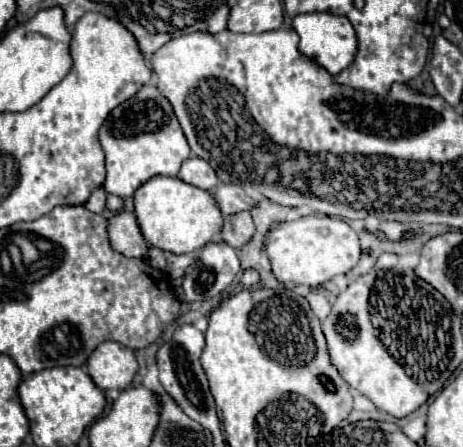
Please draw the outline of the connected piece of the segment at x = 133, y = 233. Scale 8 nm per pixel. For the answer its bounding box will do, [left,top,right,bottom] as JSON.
[107,211,149,259]

